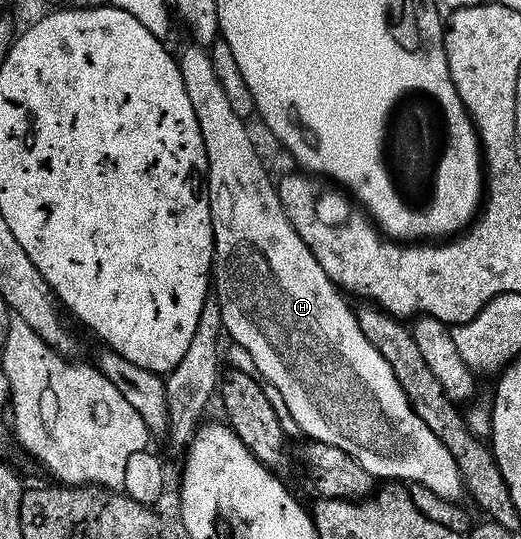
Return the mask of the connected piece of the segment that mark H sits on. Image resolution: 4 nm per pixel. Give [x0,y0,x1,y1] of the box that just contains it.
[177,45,464,500]

